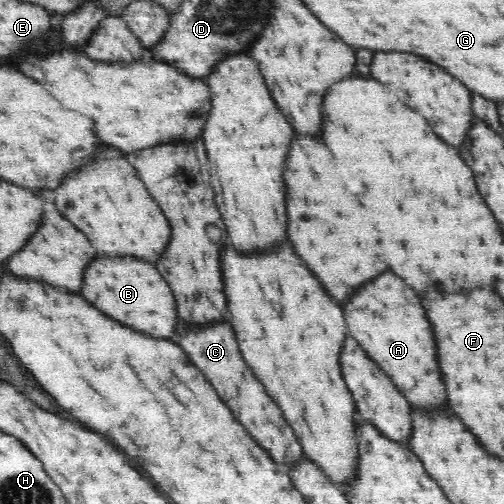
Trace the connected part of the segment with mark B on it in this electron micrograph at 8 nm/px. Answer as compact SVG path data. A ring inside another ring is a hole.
M100 258L96 262L96 268L92 268L92 272L88 272L88 280L84 284L84 298L86 302L90 302L96 310L100 310L104 316L120 322L124 328L130 328L134 332L146 334L154 340L170 340L181 324L173 290L168 288L168 284L164 282L164 278L160 276L160 272L148 264L132 264L132 260L104 260Z

